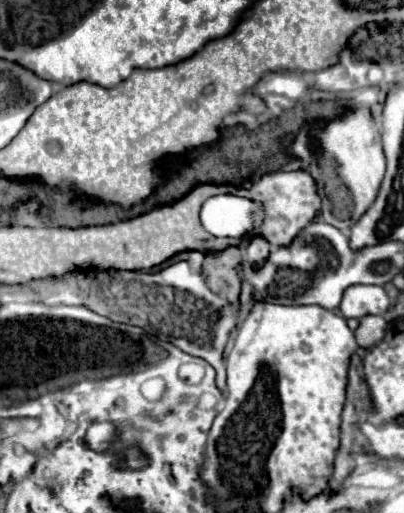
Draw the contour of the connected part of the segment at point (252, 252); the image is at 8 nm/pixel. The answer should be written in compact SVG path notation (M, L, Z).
M253 238L247 246L247 260L253 268L261 268L267 262L267 256L271 252L271 246L263 238Z

